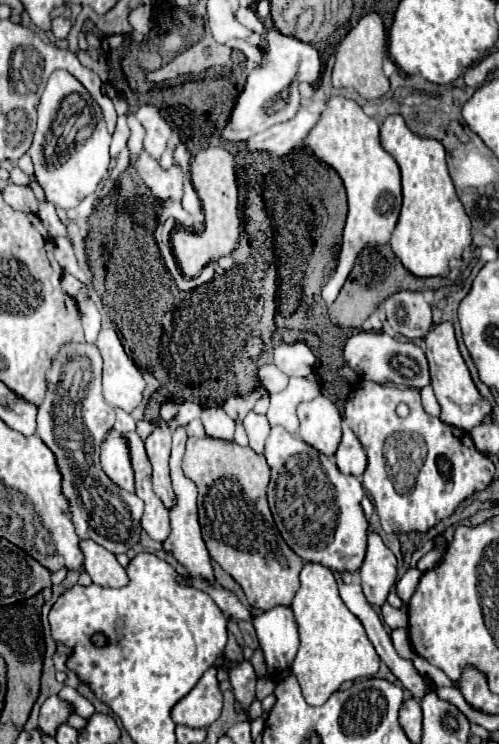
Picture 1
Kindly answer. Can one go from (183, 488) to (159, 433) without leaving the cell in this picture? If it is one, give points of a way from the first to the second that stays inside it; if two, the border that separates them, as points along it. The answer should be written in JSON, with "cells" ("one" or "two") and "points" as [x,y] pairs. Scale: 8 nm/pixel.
{"cells":"two","points":[[169,509],[172,508],[172,506],[175,504],[175,494],[171,485],[171,474],[169,471],[169,461],[171,458],[172,430]]}

